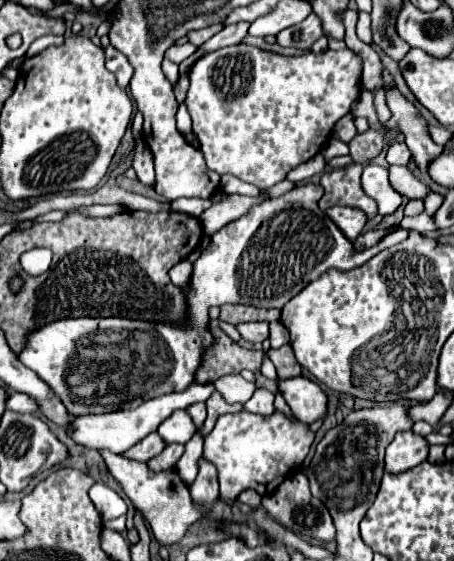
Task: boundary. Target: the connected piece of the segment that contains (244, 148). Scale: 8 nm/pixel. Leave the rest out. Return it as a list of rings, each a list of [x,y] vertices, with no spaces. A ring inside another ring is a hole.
[[[236,44],[202,56],[190,68],[190,88],[184,104],[192,118],[194,134],[200,140],[200,150],[208,168],[218,174],[232,174],[260,190],[266,190],[284,180],[292,168],[322,150],[336,120],[348,114],[352,102],[358,98],[360,76],[362,60],[358,60],[358,56],[348,48],[338,52],[326,50],[322,54],[308,52],[306,56],[284,56],[256,46]]]

